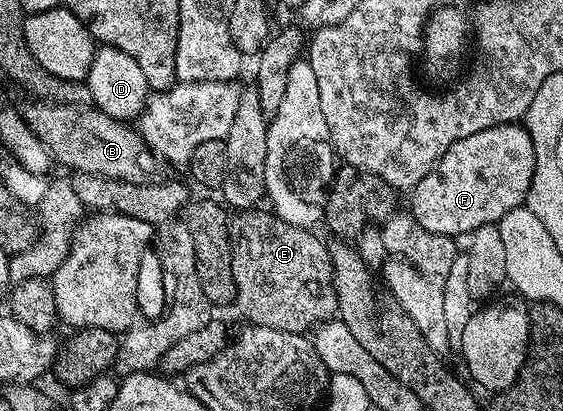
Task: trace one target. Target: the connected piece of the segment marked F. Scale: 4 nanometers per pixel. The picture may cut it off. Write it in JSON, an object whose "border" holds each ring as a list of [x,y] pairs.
{"border":[[[518,122],[500,124],[492,128],[484,128],[484,132],[472,132],[472,136],[464,136],[456,140],[440,156],[440,160],[409,191],[410,206],[408,213],[424,228],[433,234],[443,234],[455,240],[470,235],[476,228],[484,228],[497,224],[510,210],[521,207],[527,201],[526,193],[531,193],[536,182],[538,156],[536,144],[530,138],[525,125]]]}

